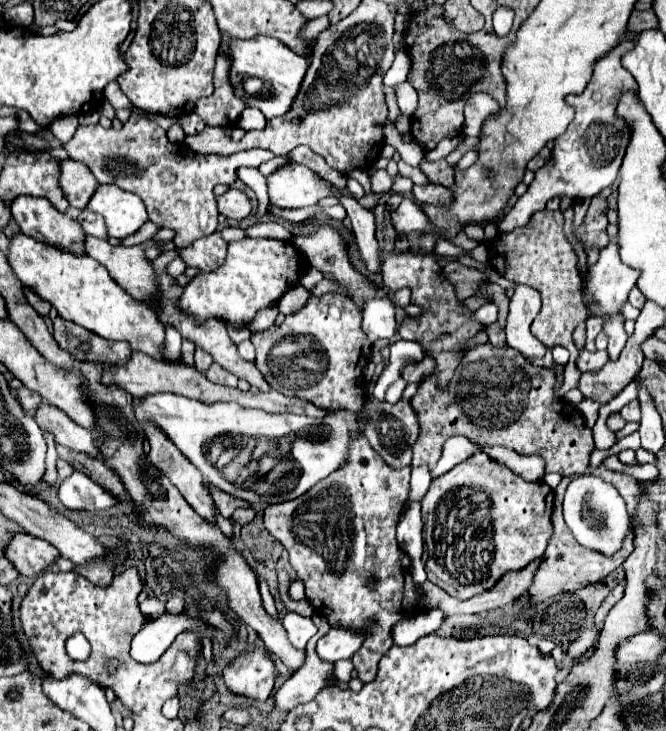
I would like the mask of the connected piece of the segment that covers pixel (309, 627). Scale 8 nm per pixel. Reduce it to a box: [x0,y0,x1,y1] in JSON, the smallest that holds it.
[282,612,316,648]

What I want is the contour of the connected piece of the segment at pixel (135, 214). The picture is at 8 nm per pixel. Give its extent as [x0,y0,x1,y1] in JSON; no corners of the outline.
[88,186,148,240]

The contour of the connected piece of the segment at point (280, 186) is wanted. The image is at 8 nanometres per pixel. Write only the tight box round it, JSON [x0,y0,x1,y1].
[268,164,354,208]

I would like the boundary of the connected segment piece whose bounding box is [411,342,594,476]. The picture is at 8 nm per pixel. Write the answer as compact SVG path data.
M490 342L478 344L472 348L462 364L458 366L450 386L446 390L438 390L434 376L428 376L422 380L416 396L412 398L412 406L420 418L420 438L412 448L413 456L411 467L426 464L432 469L439 460L442 452L442 444L450 436L466 436L470 442L480 446L504 446L510 448L522 456L540 454L546 460L546 472L558 472L562 476L572 476L578 472L584 472L590 464L590 452L594 450L592 430L586 428L582 416L574 412L572 406L558 404L554 398L554 372L552 370L540 370L532 366L524 356L518 356L518 352L506 348L496 350Z

